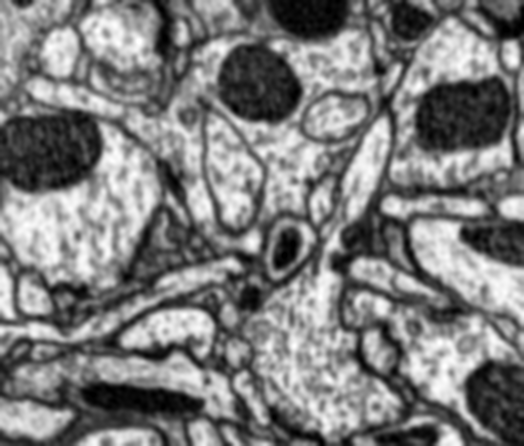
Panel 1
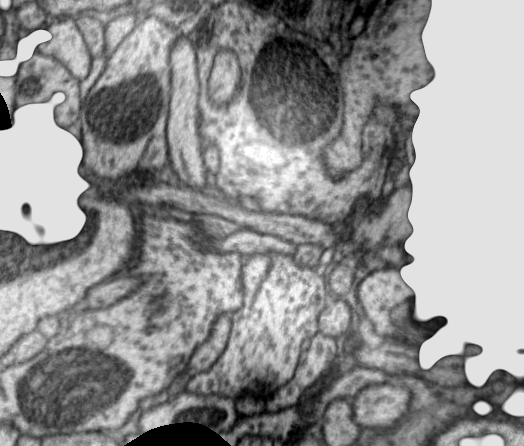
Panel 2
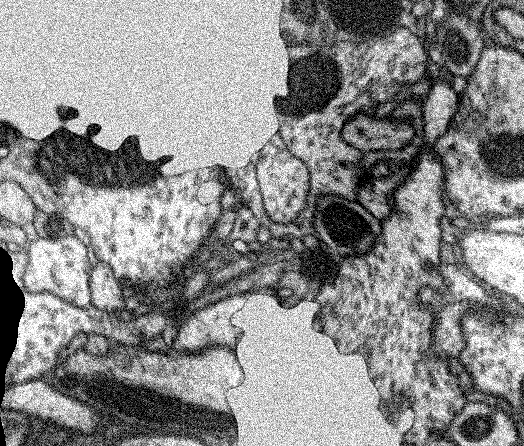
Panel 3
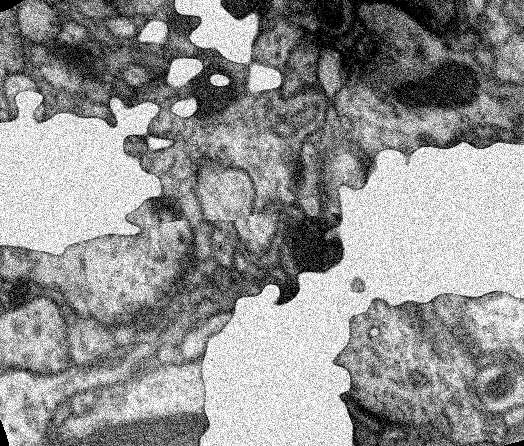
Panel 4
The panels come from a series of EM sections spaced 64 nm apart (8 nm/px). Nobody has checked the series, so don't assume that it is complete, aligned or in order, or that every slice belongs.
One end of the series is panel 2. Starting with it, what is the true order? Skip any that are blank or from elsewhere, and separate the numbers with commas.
2, 1, 3, 4

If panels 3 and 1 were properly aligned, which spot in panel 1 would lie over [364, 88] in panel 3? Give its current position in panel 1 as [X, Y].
[314, 87]

